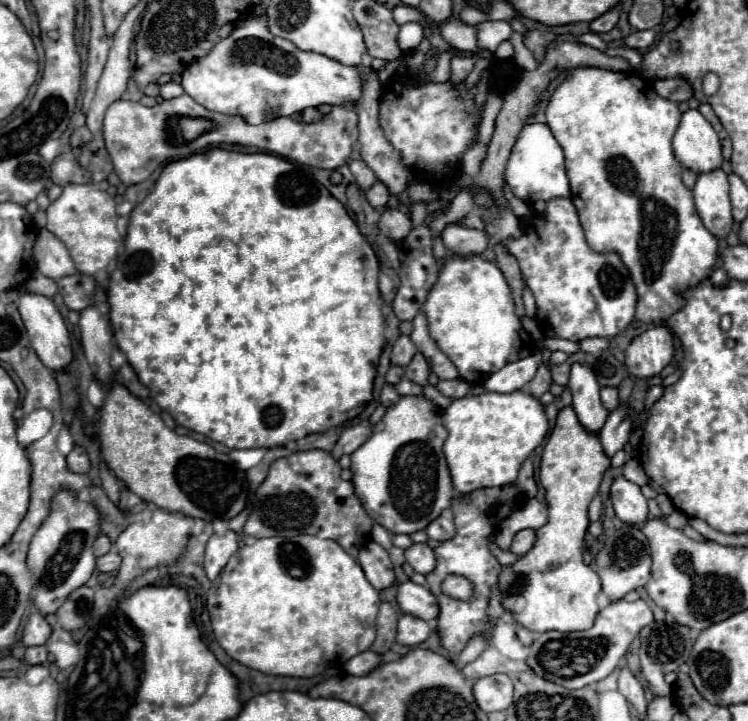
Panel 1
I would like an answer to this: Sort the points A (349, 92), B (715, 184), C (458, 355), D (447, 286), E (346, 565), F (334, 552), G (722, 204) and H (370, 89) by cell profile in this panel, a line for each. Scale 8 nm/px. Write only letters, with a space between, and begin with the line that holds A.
A
B G
C D
E F
H

